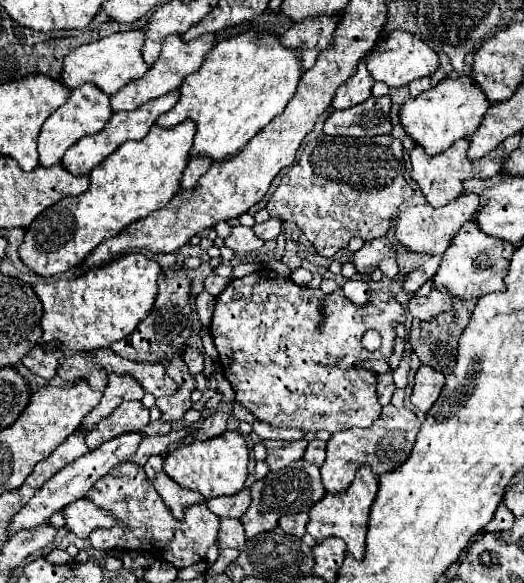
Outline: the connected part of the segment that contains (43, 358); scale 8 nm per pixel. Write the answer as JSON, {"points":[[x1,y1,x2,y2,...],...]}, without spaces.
{"points":[[35,346,27,352,27,356,23,358,23,364,37,376,45,378,45,380,53,380,57,366,59,366,59,358,63,356,61,348,55,348,51,352,41,350,41,346]]}

